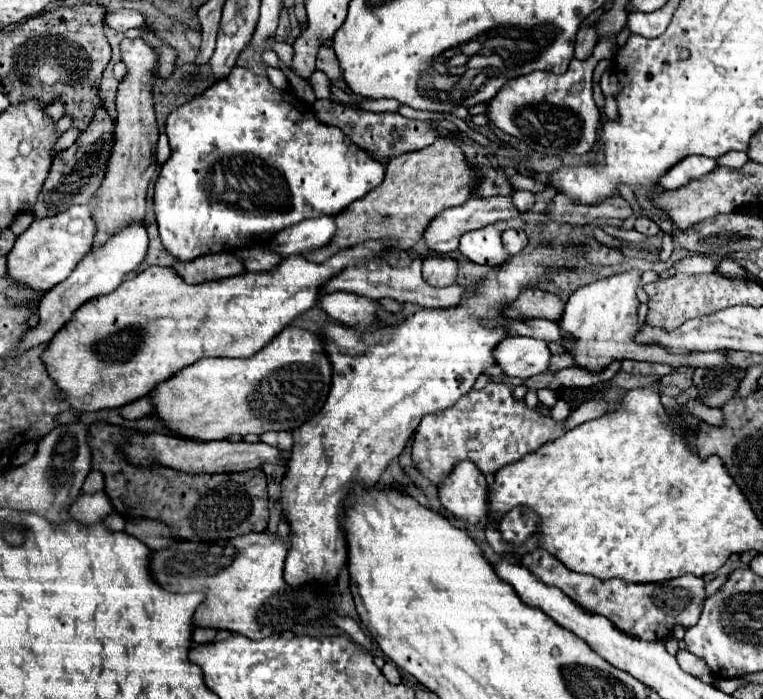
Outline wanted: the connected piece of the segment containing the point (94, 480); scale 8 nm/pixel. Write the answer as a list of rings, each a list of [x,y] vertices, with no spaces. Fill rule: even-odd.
[[[90,471],[90,475],[86,477],[86,483],[82,487],[84,493],[96,493],[96,491],[102,491],[102,475],[96,473],[96,471]]]

